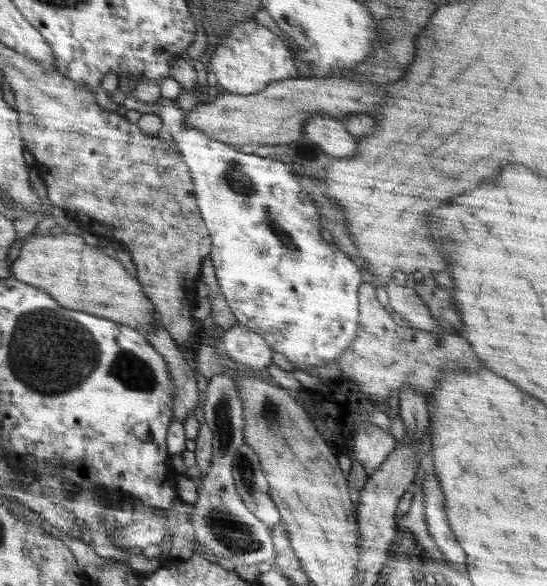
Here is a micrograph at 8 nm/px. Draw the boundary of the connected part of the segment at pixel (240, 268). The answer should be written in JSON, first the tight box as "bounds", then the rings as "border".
{"bounds":[156,96,363,370],"border":[[[161,96],[156,115],[176,142],[183,162],[195,180],[195,197],[200,216],[211,238],[210,260],[230,311],[240,325],[265,339],[273,352],[283,354],[299,370],[335,360],[357,338],[360,312],[357,292],[363,284],[359,268],[336,246],[323,240],[319,212],[298,182],[298,174],[278,156],[246,154],[215,140],[197,127],[187,127],[187,112],[173,99]]]}

